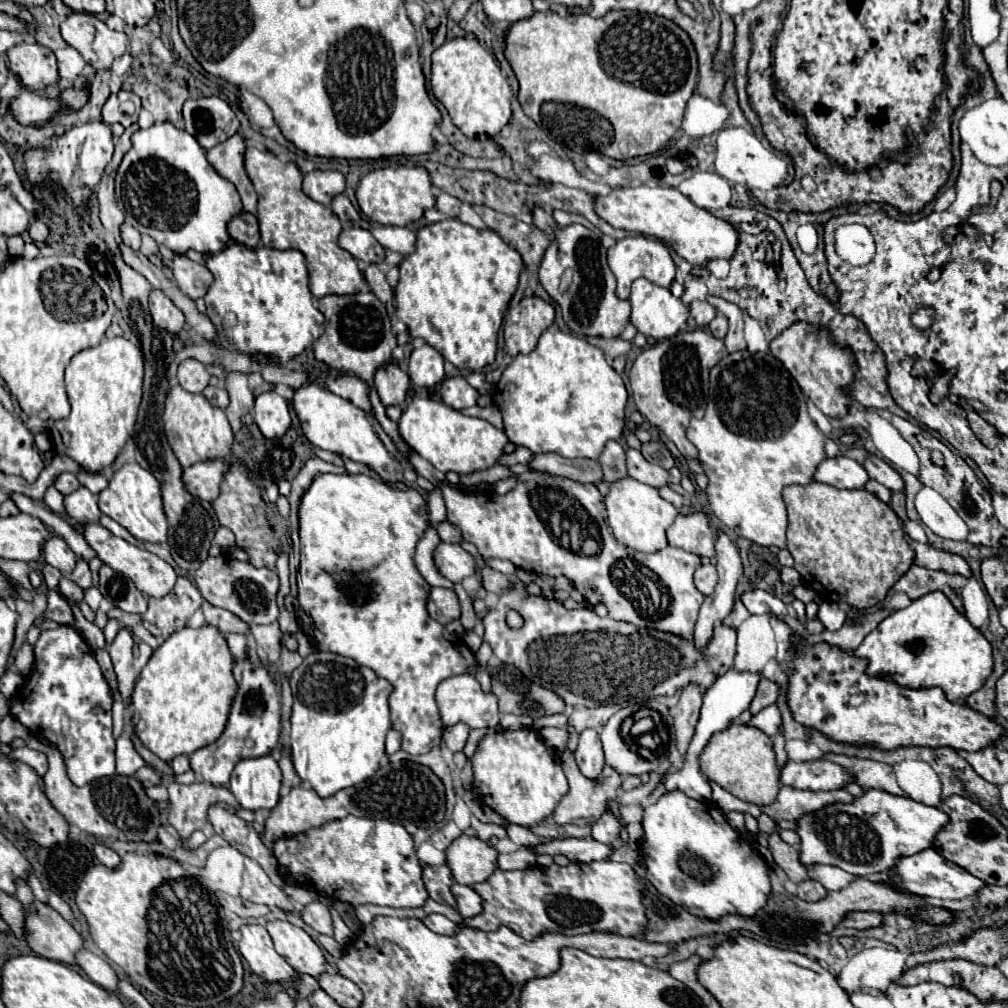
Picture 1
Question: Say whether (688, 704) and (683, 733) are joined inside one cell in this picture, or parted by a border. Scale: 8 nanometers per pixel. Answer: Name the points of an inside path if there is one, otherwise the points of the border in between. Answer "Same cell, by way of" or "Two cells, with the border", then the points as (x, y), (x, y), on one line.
Same cell, by way of (682, 719)

